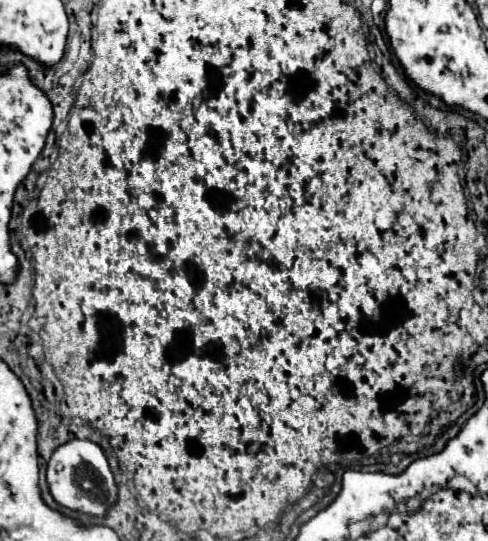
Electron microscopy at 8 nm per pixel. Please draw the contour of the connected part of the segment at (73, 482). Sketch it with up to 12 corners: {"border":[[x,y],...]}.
{"border":[[71,439],[47,463],[53,499],[105,515],[117,501],[107,457]]}

